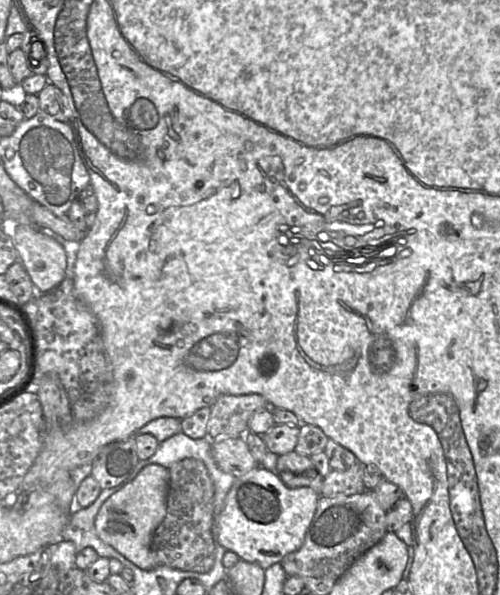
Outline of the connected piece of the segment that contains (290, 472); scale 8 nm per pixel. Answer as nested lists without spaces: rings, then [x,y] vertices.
[[[295,450],[279,455],[276,473],[287,487],[306,486],[322,494],[324,477],[309,456],[300,455]]]

